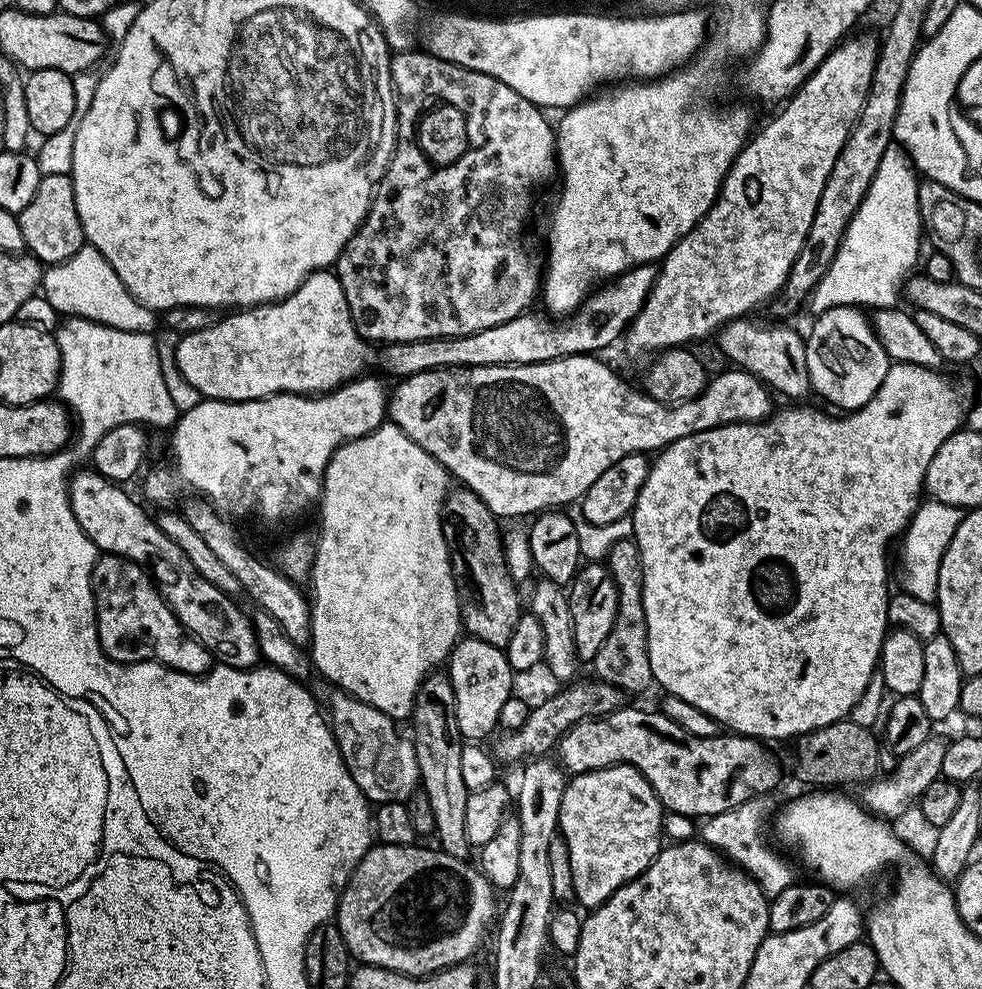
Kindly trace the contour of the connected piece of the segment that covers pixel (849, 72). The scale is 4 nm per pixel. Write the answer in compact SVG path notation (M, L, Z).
M853 35L851 38L845 39L829 52L823 62L809 74L807 80L788 97L786 103L781 107L785 108L760 133L757 131L754 138L749 139L742 151L732 161L725 175L724 183L720 185L715 204L701 218L700 223L696 227L689 228L685 236L681 236L678 243L672 246L672 249L668 251L667 256L664 257L659 265L654 286L650 290L642 310L638 310L638 314L633 318L630 327L627 329L626 341L628 340L630 351L652 352L651 354L656 354L661 350L691 345L693 341L707 341L713 334L719 333L720 329L725 324L729 324L731 320L747 317L749 314L752 314L752 311L759 304L766 303L768 299L769 303L783 288L784 283L788 280L790 270L806 242L810 226L814 222L814 214L818 210L818 202L822 198L822 186L826 186L826 178L830 178L830 170L834 170L834 158L838 158L838 154L842 150L842 146L858 118L858 114L862 112L866 94L870 90L870 82L874 78L874 68L876 66L876 59L880 54L881 41L877 37L875 39L872 36L855 36Z

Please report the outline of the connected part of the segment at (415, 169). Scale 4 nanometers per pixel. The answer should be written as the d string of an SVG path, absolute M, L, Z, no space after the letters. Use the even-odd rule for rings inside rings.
M417 50L398 52L391 57L390 63L392 65L392 87L396 94L396 148L392 152L392 157L388 163L387 170L384 171L382 178L376 184L376 190L372 194L372 205L368 207L368 213L364 215L364 221L360 223L359 228L357 228L356 232L352 235L348 244L340 252L340 256L336 259L334 265L336 277L342 282L342 290L344 291L343 297L348 304L348 309L352 315L354 326L359 330L360 335L363 336L365 340L369 342L377 342L376 340L380 340L379 343L381 345L401 344L402 342L418 342L419 340L451 340L453 336L469 336L478 330L490 330L490 326L498 326L502 322L510 322L514 318L525 315L525 313L531 309L528 307L531 306L532 299L534 299L535 296L537 299L538 293L541 291L542 264L541 261L539 264L539 262L536 261L535 258L532 257L522 245L520 245L520 235L523 234L524 223L526 223L528 220L528 203L530 203L532 200L532 191L534 191L535 188L543 182L543 180L548 180L551 178L551 176L553 179L558 172L558 161L556 159L556 133L553 125L551 123L548 125L548 120L546 117L544 117L547 115L545 115L538 105L532 104L526 98L522 98L522 94L518 94L518 90L510 90L510 86L506 86L506 82L498 82L498 78L490 78L490 74L478 74L469 68L463 68L457 64L451 64L445 60L439 60L436 56L430 56L428 55L427 51L416 51ZM440 108L452 108L452 110L456 110L456 112L462 116L462 122L464 122L464 148L462 148L462 152L460 152L460 154L458 154L454 160L450 160L450 162L434 162L434 158L432 158L432 156L426 152L426 148L424 148L422 138L420 137L422 134L422 125L424 125L424 120L426 120L426 118L428 118L432 112L438 112Z

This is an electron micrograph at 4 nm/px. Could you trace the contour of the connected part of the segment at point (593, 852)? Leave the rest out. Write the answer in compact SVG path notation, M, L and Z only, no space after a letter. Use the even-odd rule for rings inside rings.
M617 764L614 768L599 768L593 772L582 772L573 775L571 779L565 783L564 793L562 794L562 806L560 807L559 835L564 837L566 846L570 850L570 874L574 874L574 900L581 909L591 910L598 907L599 904L606 902L613 896L623 884L629 884L634 877L640 876L651 866L652 859L660 853L662 847L660 836L662 840L665 815L666 809L664 805L660 803L658 794L654 794L650 782L646 782L646 778L642 773L640 773L637 768L632 768L629 764Z

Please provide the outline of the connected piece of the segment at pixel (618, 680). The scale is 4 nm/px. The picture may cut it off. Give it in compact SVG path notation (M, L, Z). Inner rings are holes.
M635 539L620 540L608 552L606 567L614 580L618 598L618 608L614 626L602 642L602 650L591 660L595 679L605 680L626 694L644 692L653 687L650 658L648 657L648 631L646 630L646 610L644 609L644 571L640 561L640 551Z

